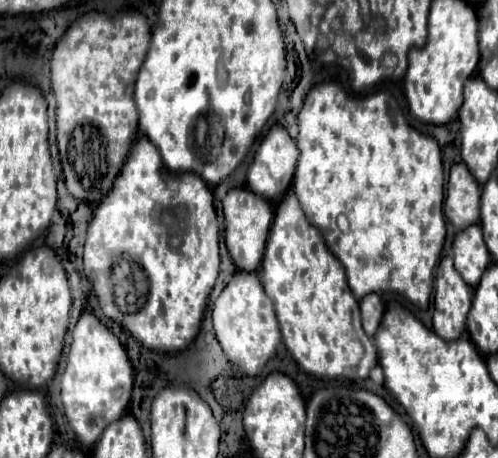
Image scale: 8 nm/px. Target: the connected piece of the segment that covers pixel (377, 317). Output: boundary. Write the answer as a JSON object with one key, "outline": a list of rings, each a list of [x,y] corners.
{"outline":[[[369,293],[367,297],[363,297],[363,301],[359,303],[359,309],[361,309],[361,319],[363,319],[363,329],[369,337],[375,335],[375,331],[379,329],[379,323],[381,323],[381,317],[383,317],[383,311],[385,311],[385,305],[383,301],[379,299],[377,293]]]}

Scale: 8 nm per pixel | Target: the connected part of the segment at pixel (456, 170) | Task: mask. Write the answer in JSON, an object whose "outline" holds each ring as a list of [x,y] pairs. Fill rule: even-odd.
{"outline":[[[463,161],[453,163],[447,181],[447,201],[445,215],[457,229],[463,229],[471,223],[479,223],[479,197],[481,185],[469,173]]]}

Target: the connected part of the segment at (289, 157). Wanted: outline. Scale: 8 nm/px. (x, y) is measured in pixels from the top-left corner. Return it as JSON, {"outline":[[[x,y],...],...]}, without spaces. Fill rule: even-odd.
{"outline":[[[273,125],[269,129],[269,133],[265,135],[265,139],[261,141],[261,145],[259,145],[251,165],[249,165],[249,171],[247,171],[249,189],[259,193],[259,195],[263,195],[265,199],[279,201],[283,197],[283,193],[291,187],[295,165],[297,165],[297,157],[299,157],[297,141],[287,133],[287,129],[283,125]]]}

